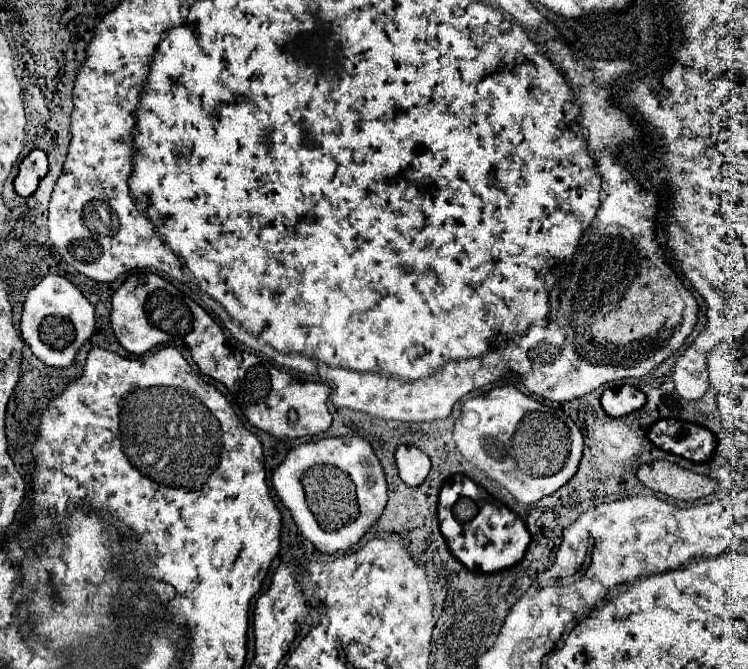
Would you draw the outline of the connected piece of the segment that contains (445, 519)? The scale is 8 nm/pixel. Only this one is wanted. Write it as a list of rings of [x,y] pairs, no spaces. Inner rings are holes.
[[[461,474],[451,476],[445,482],[445,486],[441,488],[441,494],[439,494],[439,524],[441,524],[441,534],[445,536],[451,554],[465,568],[469,568],[471,572],[481,572],[481,574],[499,572],[503,568],[517,564],[523,558],[523,554],[529,546],[529,540],[531,540],[523,520],[515,512],[511,512],[499,500],[489,498],[483,488],[479,488],[471,478],[461,476]],[[461,496],[473,498],[479,504],[479,514],[471,522],[465,522],[465,524],[457,522],[453,512],[451,512],[453,504]]]

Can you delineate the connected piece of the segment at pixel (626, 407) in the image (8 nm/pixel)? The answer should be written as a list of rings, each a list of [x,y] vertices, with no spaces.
[[[619,386],[617,390],[605,390],[601,406],[607,416],[627,416],[645,404],[645,394],[633,386]]]

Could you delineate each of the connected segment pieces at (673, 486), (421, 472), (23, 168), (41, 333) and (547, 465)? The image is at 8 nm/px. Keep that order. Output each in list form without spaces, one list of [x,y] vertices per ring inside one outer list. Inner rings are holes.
[[[655,460],[651,464],[643,464],[637,470],[637,478],[647,488],[679,500],[699,500],[717,490],[715,480],[685,470],[667,460]]]
[[[399,446],[395,452],[395,464],[401,480],[407,486],[419,486],[431,470],[429,456],[415,446]]]
[[[33,150],[19,166],[19,174],[15,178],[15,190],[19,196],[31,196],[37,188],[39,180],[47,174],[49,162],[43,150]]]
[[[47,274],[35,288],[29,290],[23,304],[21,338],[29,344],[31,352],[47,366],[71,366],[77,350],[95,332],[95,308],[67,278]]]
[[[499,386],[487,394],[465,400],[465,404],[461,406],[461,414],[455,422],[453,440],[459,452],[471,464],[475,464],[503,488],[507,488],[523,504],[533,504],[567,484],[575,476],[583,454],[583,436],[577,424],[561,408],[553,408],[547,402],[539,402],[519,392],[515,386]]]

